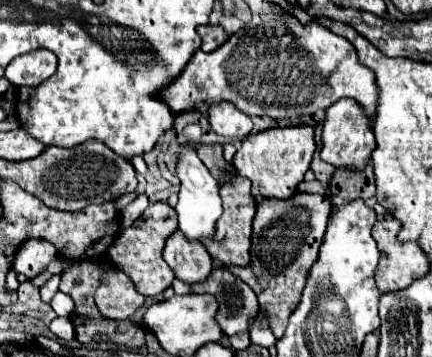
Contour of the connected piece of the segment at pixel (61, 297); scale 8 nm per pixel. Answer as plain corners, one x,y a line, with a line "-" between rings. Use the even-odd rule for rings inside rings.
57,292
53,298
51,298
51,308
55,310
55,314
57,316
69,316
71,312
73,312
73,300
67,296
67,294
63,294
63,292

